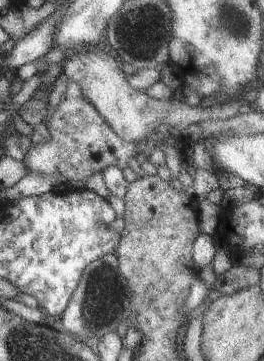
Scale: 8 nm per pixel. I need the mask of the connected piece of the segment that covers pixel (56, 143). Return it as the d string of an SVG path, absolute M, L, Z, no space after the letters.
M63 96L48 125L50 140L30 147L21 162L29 172L44 176L60 176L64 188L79 186L93 173L102 172L109 166L125 169L129 159L137 153L138 143L128 142L119 137L97 108L83 96Z

